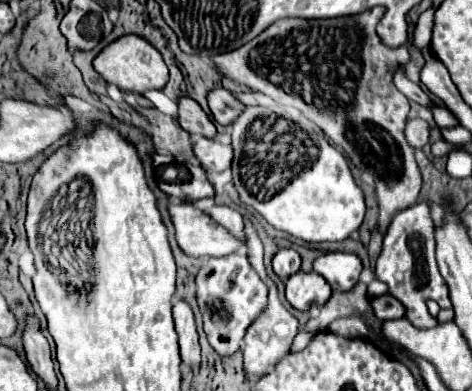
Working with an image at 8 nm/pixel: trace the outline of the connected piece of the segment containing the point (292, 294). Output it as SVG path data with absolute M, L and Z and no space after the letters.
M298 271L286 281L286 299L294 309L308 311L312 305L324 305L332 295L326 279L318 273Z

